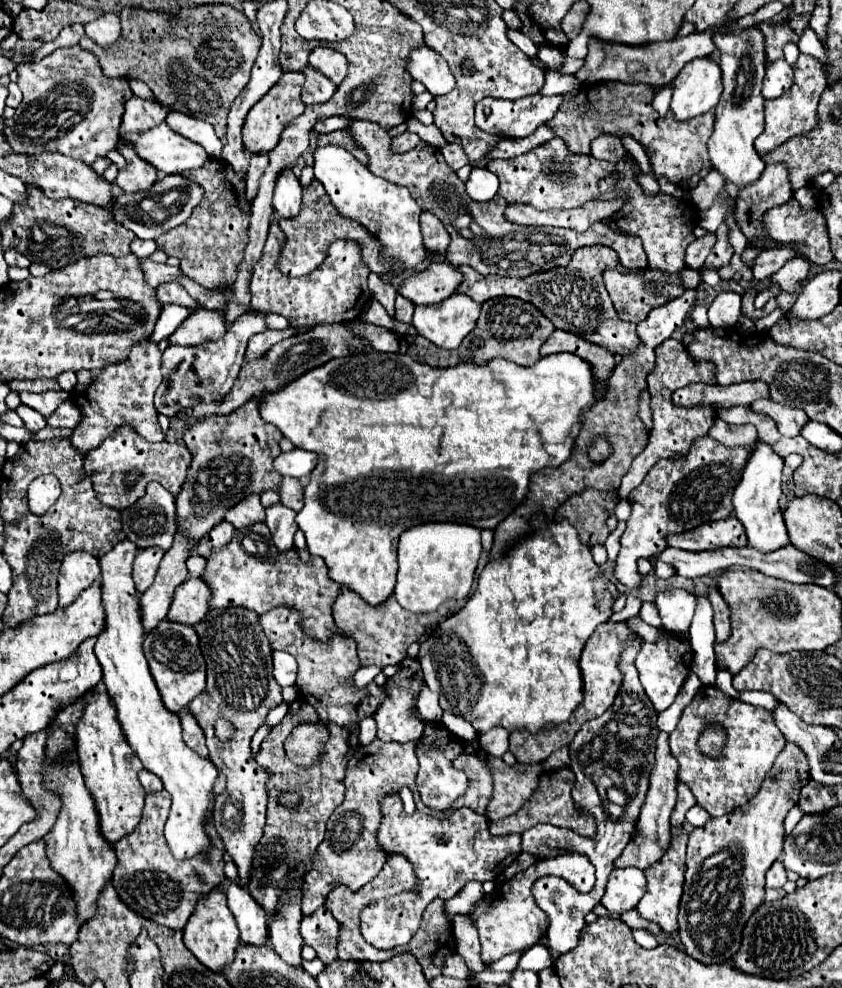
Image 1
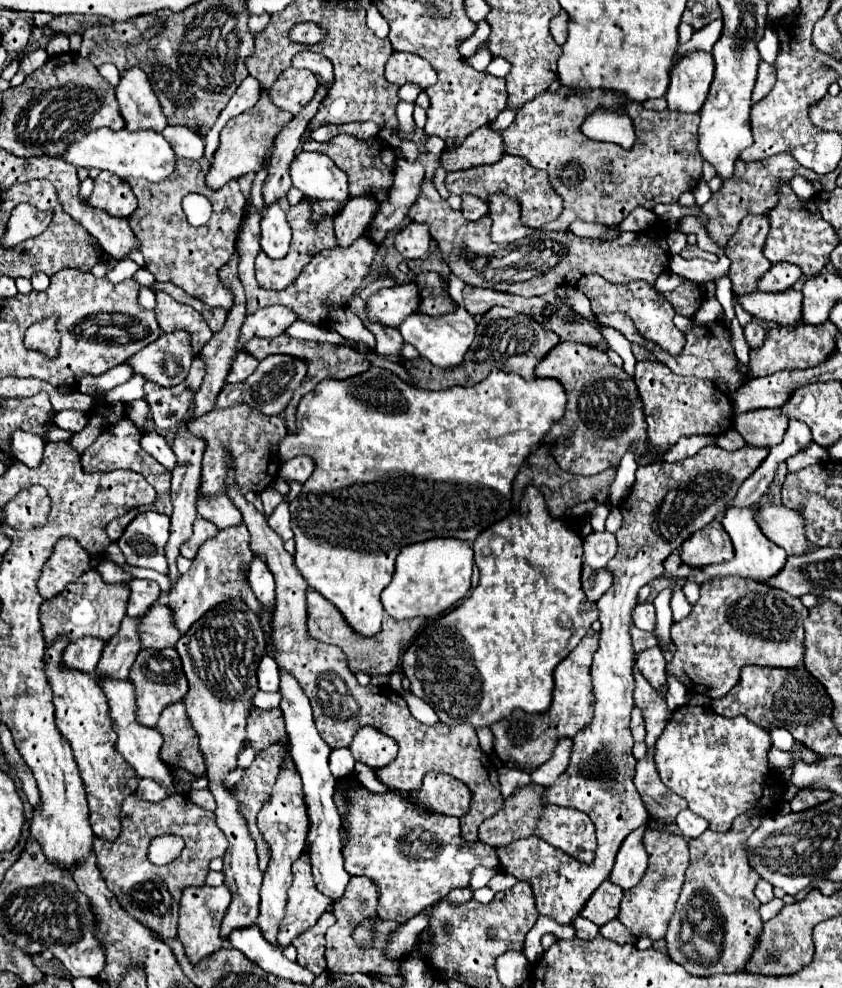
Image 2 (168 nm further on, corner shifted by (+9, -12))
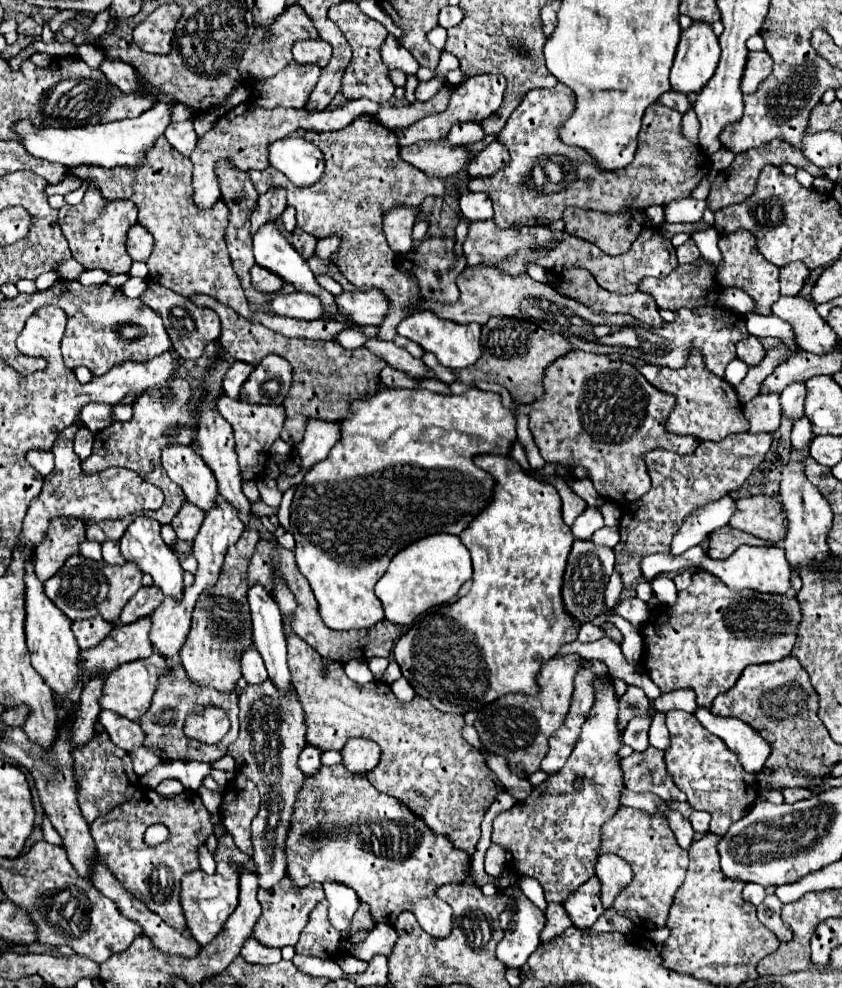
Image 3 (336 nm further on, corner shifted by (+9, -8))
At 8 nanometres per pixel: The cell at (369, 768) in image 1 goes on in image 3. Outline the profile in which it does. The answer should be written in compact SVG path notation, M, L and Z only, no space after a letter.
M288 876L282 878L282 882L278 882L276 890L272 890L272 896L266 894L266 890L258 890L258 900L262 904L262 916L258 918L256 926L254 926L254 936L256 940L264 942L266 946L274 946L274 948L284 948L284 946L294 946L298 942L300 932L304 930L304 926L308 924L308 916L310 912L316 908L318 902L324 900L324 892L320 884L310 884L304 888L298 888Z

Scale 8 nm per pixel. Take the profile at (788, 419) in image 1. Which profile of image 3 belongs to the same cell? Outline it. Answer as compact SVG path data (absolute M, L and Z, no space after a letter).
M766 394L766 396L756 396L752 402L746 402L742 406L742 412L746 420L750 422L748 432L752 434L774 434L780 426L780 396L778 394Z

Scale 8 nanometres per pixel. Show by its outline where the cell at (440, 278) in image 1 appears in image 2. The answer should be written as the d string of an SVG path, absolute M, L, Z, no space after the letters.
M412 282L392 288L382 288L366 300L366 318L370 322L398 328L410 314L418 310L418 286Z

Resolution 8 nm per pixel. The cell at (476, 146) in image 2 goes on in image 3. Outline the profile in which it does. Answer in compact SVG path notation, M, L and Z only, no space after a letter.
M420 142L400 148L400 156L426 176L444 178L464 168L464 164L470 160L470 150L466 146Z

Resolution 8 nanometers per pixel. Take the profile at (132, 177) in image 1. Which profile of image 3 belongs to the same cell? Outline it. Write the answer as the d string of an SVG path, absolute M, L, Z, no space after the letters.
M90 186L76 206L64 206L64 214L60 216L60 226L64 236L68 238L72 256L84 268L100 268L108 274L130 272L132 258L126 254L126 232L132 224L136 224L138 208L130 200L106 200L100 190Z

